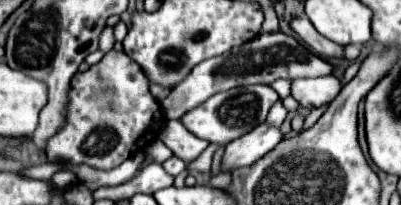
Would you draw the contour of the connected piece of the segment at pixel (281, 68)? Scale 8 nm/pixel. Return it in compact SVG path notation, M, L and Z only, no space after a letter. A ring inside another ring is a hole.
M282 32L258 34L254 40L238 48L232 48L230 52L218 58L210 58L194 66L188 78L172 88L172 98L162 100L160 104L164 108L164 116L172 120L172 118L182 118L188 110L196 108L198 104L202 104L206 98L210 98L216 92L224 92L224 90L244 86L244 84L272 84L278 78L288 78L288 80L316 78L316 76L326 76L330 72L332 72L330 62L322 60L320 56L314 56L292 36L286 36Z

